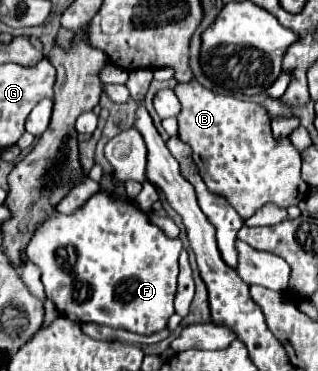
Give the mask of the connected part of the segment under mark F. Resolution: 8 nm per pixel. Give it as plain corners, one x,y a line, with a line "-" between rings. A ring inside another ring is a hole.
99,191
97,195
93,195
81,209
77,209
77,213
73,215
61,215
55,213
53,217
49,217
35,233
35,237
31,239
29,247
27,247
27,257
31,263
35,263
41,271
41,281
45,285
45,293
47,297
55,303
57,311
65,317
69,317
71,321
77,323
99,323
99,325
107,325
113,329
127,329
131,333
141,333
141,335
153,335
157,331
163,331
167,325
167,319
175,313
173,311
173,297
175,297
175,287
177,287
177,259
181,253
181,241
179,239
169,239
155,223
151,223
147,219
145,213
141,213
129,199
115,199
105,191

